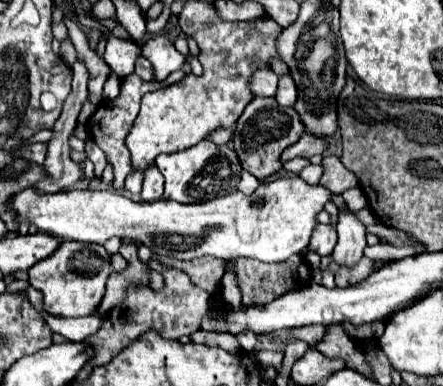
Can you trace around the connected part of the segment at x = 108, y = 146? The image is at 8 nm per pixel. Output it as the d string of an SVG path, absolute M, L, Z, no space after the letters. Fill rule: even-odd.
M133 73L133 75L129 75L129 77L125 77L125 79L121 81L121 93L119 93L119 97L113 99L109 105L99 105L99 109L97 109L97 111L91 115L91 119L89 119L89 125L87 125L87 127L89 127L89 131L91 131L91 137L93 137L95 143L105 151L105 155L109 157L109 161L111 161L111 165L113 165L113 171L115 171L113 187L115 187L115 189L121 189L125 177L133 171L133 167L131 167L131 155L129 155L127 145L125 145L125 135L127 135L127 131L131 129L131 125L133 125L133 121L135 121L135 117L137 117L137 113L139 113L141 97L143 97L145 93L149 93L149 91L159 89L159 87L165 87L165 85L161 85L161 83L157 83L157 81L143 81L141 77L137 77L137 75Z

